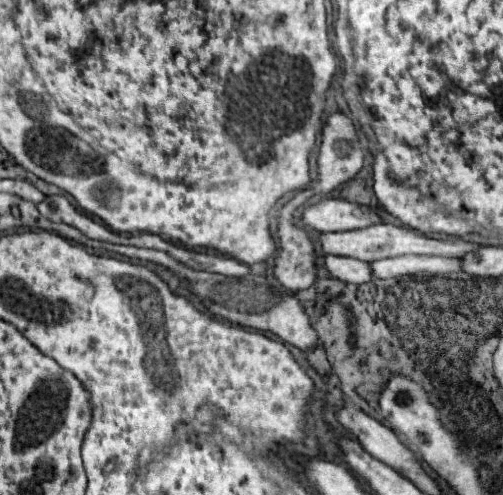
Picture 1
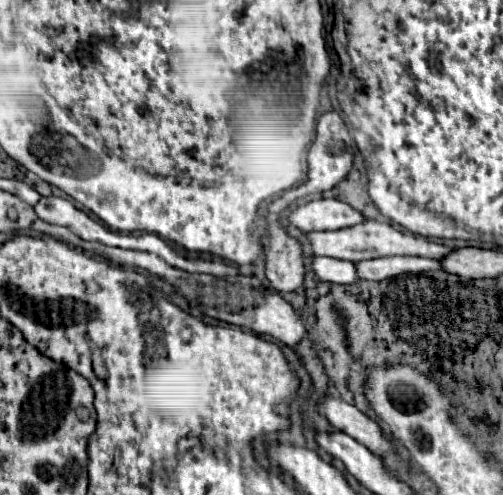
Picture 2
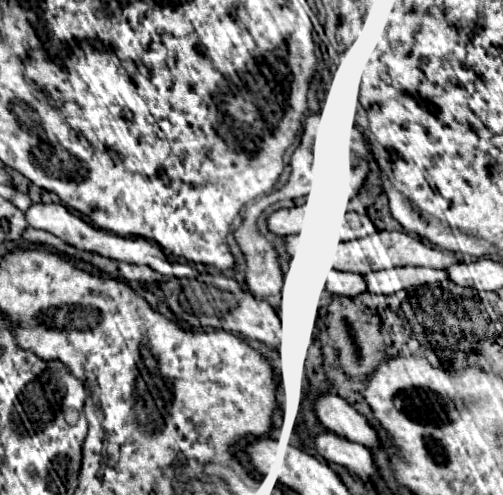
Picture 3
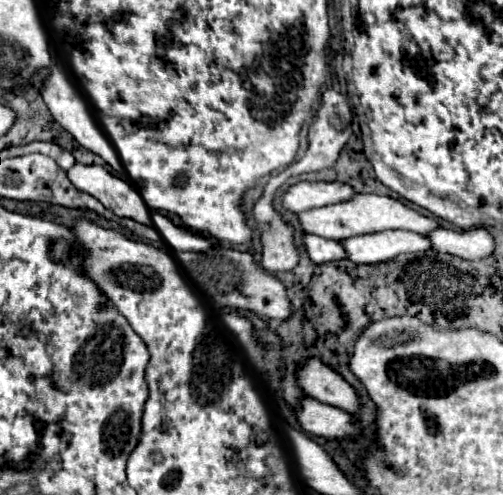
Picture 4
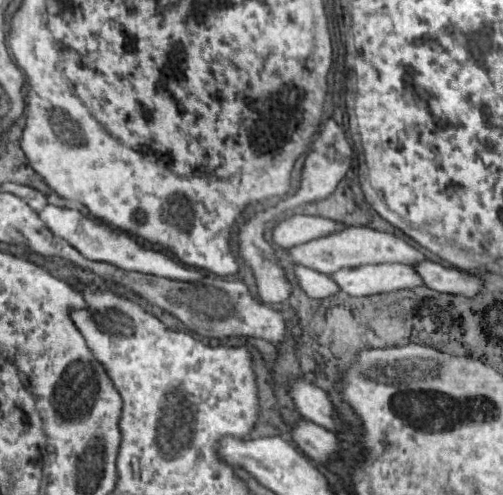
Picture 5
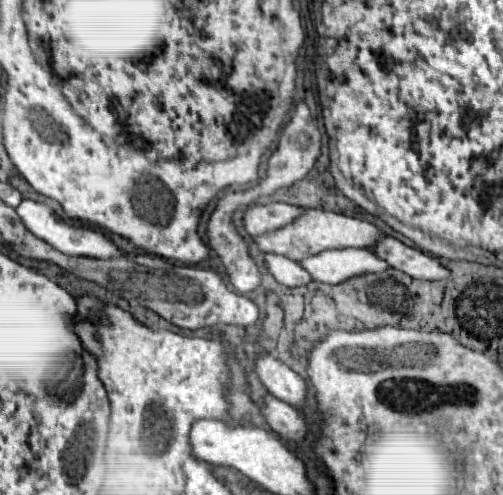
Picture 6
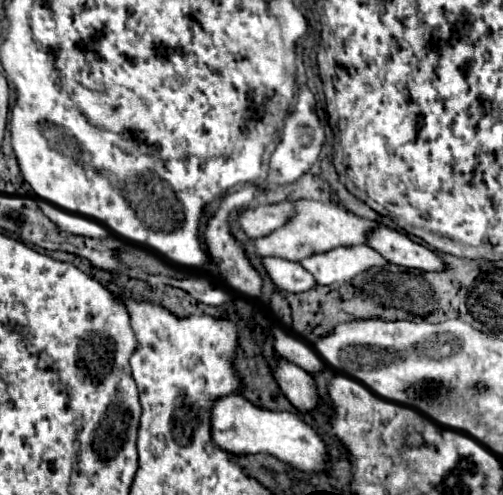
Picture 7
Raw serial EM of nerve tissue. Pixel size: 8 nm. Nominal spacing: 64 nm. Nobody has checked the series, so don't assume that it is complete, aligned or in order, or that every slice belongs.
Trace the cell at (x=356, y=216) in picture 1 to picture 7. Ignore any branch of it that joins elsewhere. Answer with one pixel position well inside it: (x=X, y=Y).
(x=257, y=223)

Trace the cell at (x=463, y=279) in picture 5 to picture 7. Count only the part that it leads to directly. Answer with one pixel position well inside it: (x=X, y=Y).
(x=397, y=248)

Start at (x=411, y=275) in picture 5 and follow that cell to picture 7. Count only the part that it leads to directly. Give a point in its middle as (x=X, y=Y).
(x=343, y=264)

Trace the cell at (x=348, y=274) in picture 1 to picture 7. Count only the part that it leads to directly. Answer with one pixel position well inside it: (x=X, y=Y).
(x=288, y=276)

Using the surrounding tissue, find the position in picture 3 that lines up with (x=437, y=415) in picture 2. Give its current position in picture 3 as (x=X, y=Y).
(x=455, y=425)

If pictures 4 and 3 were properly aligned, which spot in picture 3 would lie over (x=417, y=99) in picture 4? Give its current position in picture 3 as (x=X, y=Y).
(x=425, y=134)

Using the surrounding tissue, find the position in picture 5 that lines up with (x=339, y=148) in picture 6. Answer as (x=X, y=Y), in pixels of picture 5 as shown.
(x=361, y=161)

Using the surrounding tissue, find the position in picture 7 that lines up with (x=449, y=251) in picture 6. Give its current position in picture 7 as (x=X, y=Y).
(x=461, y=246)

